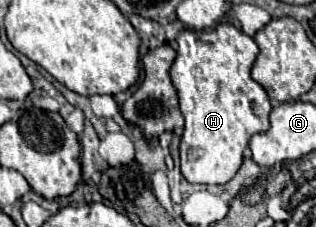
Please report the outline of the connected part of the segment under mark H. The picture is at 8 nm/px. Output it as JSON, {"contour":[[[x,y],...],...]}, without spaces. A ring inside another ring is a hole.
{"contour":[[[219,22],[209,30],[183,30],[177,36],[177,44],[177,58],[169,74],[177,88],[181,114],[185,118],[185,132],[181,136],[181,174],[191,184],[225,184],[241,168],[243,150],[251,136],[269,130],[269,96],[265,88],[251,78],[251,68],[259,48],[251,36],[229,22]]]}

